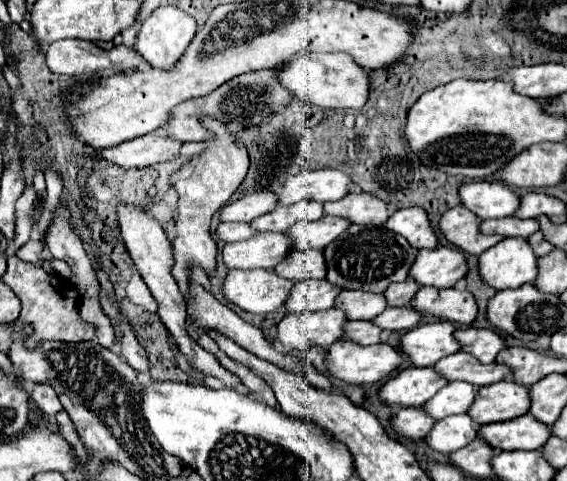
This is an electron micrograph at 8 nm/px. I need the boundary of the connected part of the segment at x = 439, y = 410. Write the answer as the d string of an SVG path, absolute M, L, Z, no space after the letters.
M465 381L447 383L447 387L443 387L443 391L439 391L439 395L433 395L423 405L423 411L437 421L447 415L467 413L469 405L475 399L475 393L477 393L477 387L471 383L465 383Z

